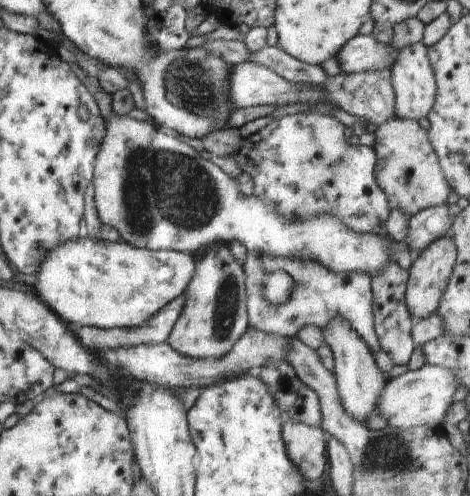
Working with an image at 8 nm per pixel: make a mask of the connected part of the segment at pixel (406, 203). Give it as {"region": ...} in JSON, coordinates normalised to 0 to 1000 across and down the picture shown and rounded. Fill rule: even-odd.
{"region":[[[830,238],[826,246],[804,254],[798,272],[800,288],[794,298],[802,321],[800,369],[821,387],[832,423],[855,423],[877,438],[906,419],[951,411],[962,379],[945,359],[911,266],[889,244]]]}

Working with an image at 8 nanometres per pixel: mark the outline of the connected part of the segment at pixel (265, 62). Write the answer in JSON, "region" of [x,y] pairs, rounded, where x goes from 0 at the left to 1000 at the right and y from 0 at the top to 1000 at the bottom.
{"region":[[[562,93],[557,101],[532,109],[532,121],[553,133],[583,141],[613,165],[664,169],[681,175],[702,157],[681,131],[643,127],[638,121],[606,109],[591,93]]]}

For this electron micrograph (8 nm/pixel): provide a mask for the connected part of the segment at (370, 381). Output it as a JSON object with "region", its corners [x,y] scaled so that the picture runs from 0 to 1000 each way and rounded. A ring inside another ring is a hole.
{"region":[[[715,641],[711,653],[685,661],[689,692],[711,714],[711,760],[719,796],[723,798],[730,827],[743,835],[749,847],[777,853],[779,843],[804,823],[804,802],[811,800],[813,782],[821,778],[826,760],[804,742],[798,720],[787,702],[762,679],[762,673],[745,661],[745,653],[732,649],[728,641]]]}

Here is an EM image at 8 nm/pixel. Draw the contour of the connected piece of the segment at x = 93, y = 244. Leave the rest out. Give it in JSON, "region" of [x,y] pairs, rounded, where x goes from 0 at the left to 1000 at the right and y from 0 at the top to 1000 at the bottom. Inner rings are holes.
{"region":[[[187,478],[157,480],[106,504],[81,540],[77,571],[64,583],[147,657],[206,659],[217,665],[281,663],[315,649],[357,609],[391,593],[413,548],[417,528],[404,512],[285,498],[260,484],[234,490]]]}

